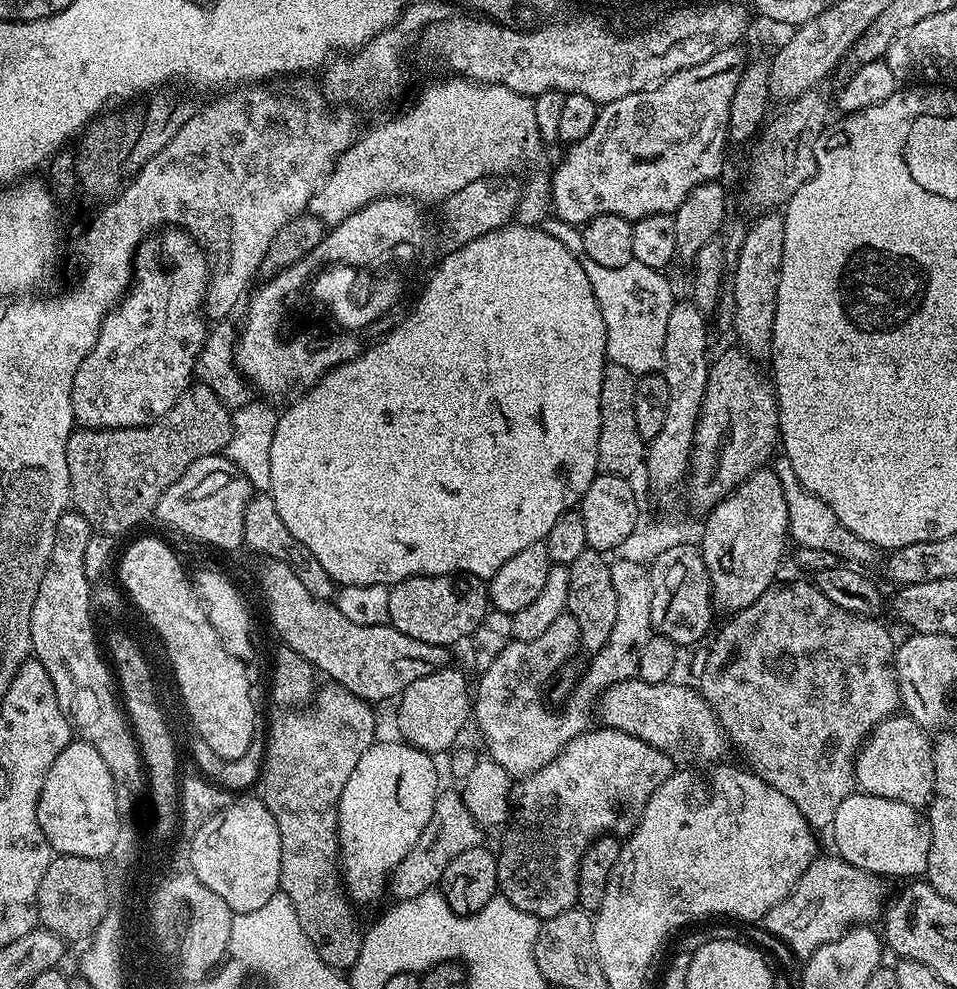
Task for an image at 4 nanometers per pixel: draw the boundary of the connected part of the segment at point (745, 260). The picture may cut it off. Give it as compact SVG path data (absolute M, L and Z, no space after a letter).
M773 210L767 214L760 214L743 233L740 242L738 262L730 276L730 290L734 294L736 307L736 322L734 336L737 336L739 347L752 357L753 361L767 361L772 355L772 335L774 334L774 314L776 313L776 295L778 294L778 278L782 270L782 250L784 249L784 218L779 211Z

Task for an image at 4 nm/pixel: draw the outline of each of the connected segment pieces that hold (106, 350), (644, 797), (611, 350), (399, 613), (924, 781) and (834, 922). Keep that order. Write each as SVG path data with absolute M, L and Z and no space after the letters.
M165 226L145 236L136 247L131 288L106 314L98 342L82 358L82 366L74 374L70 416L81 429L144 428L156 423L180 401L180 395L193 383L196 363L210 331L202 315L207 285L207 255L189 232Z
M599 727L574 737L542 770L523 777L511 789L510 819L503 829L504 845L498 848L496 857L498 892L541 921L577 907L578 870L586 850L600 836L631 836L646 802L674 771L673 757L662 750L617 728Z
M549 218L544 221L542 227L546 234L558 238L558 242L562 242L562 246L566 246L566 250L570 250L570 254L579 256L582 270L586 270L586 278L590 278L590 286L594 286L594 298L598 302L598 310L602 310L602 322L606 326L607 359L618 366L626 366L626 370L630 370L637 378L649 376L652 372L660 372L664 366L666 321L670 319L670 310L674 303L672 284L664 277L665 273L658 268L642 266L642 262L637 260L631 260L626 266L617 268L598 266L598 262L594 262L590 258L590 254L583 252L582 234L577 225Z
M449 574L446 576L411 576L402 582L391 585L390 614L388 623L397 628L406 638L414 638L418 642L430 642L431 644L443 644L453 646L459 640L471 637L480 629L482 618L490 611L488 598L488 585L479 576L467 574Z
M889 716L872 730L871 736L864 742L864 747L856 754L856 788L866 795L894 799L923 809L936 791L936 768L932 765L933 747L929 733L920 728L911 716Z
M836 854L817 855L802 878L798 878L792 893L764 915L762 927L806 962L826 942L834 942L849 928L879 921L886 900L884 884L880 876L851 865Z

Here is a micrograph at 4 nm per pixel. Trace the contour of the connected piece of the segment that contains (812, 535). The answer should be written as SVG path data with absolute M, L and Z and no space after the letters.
M777 459L774 470L782 482L782 494L786 494L788 535L793 545L813 547L814 550L830 550L831 553L840 556L841 561L852 566L864 566L860 564L871 562L872 555L874 555L872 545L866 543L862 538L858 538L858 534L846 530L846 526L842 526L842 522L838 522L834 510L830 510L830 506L826 506L826 502L822 502L822 498L810 494L810 490L806 490L806 486L802 486L802 482L798 482L798 474L794 474L788 460Z

